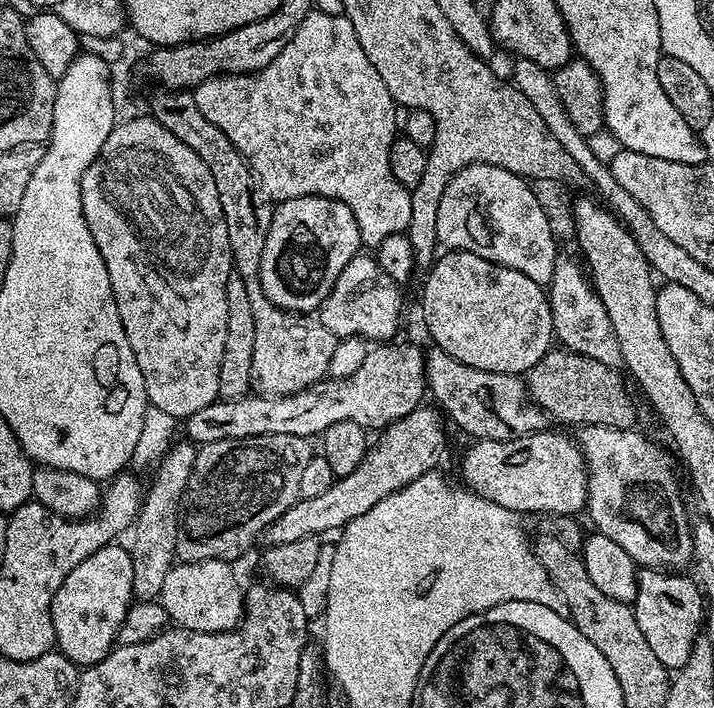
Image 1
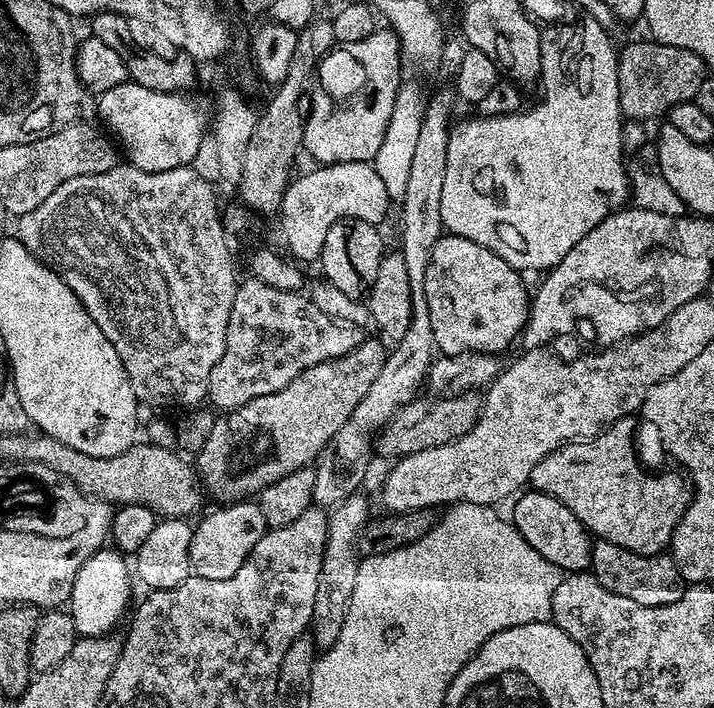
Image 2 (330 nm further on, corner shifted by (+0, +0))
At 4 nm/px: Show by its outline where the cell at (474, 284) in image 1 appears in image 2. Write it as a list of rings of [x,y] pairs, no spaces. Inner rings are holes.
[[[445,234],[434,246],[430,254],[430,266],[426,266],[426,306],[430,306],[430,326],[434,326],[436,348],[446,356],[461,356],[463,352],[486,352],[501,354],[524,331],[528,320],[530,292],[524,289],[521,273],[512,268],[498,254],[478,246],[461,236]]]

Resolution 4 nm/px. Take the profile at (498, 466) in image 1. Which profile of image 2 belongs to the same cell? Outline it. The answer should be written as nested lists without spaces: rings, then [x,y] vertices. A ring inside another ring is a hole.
[[[623,416],[618,422],[605,428],[599,436],[561,444],[549,456],[542,458],[538,466],[534,466],[530,484],[535,491],[556,496],[558,502],[562,502],[584,523],[593,537],[609,540],[643,556],[655,556],[671,545],[672,531],[688,509],[690,484],[679,471],[664,472],[657,480],[644,473],[644,468],[636,457],[636,448],[632,445],[632,439],[636,436],[634,421],[632,416]]]

